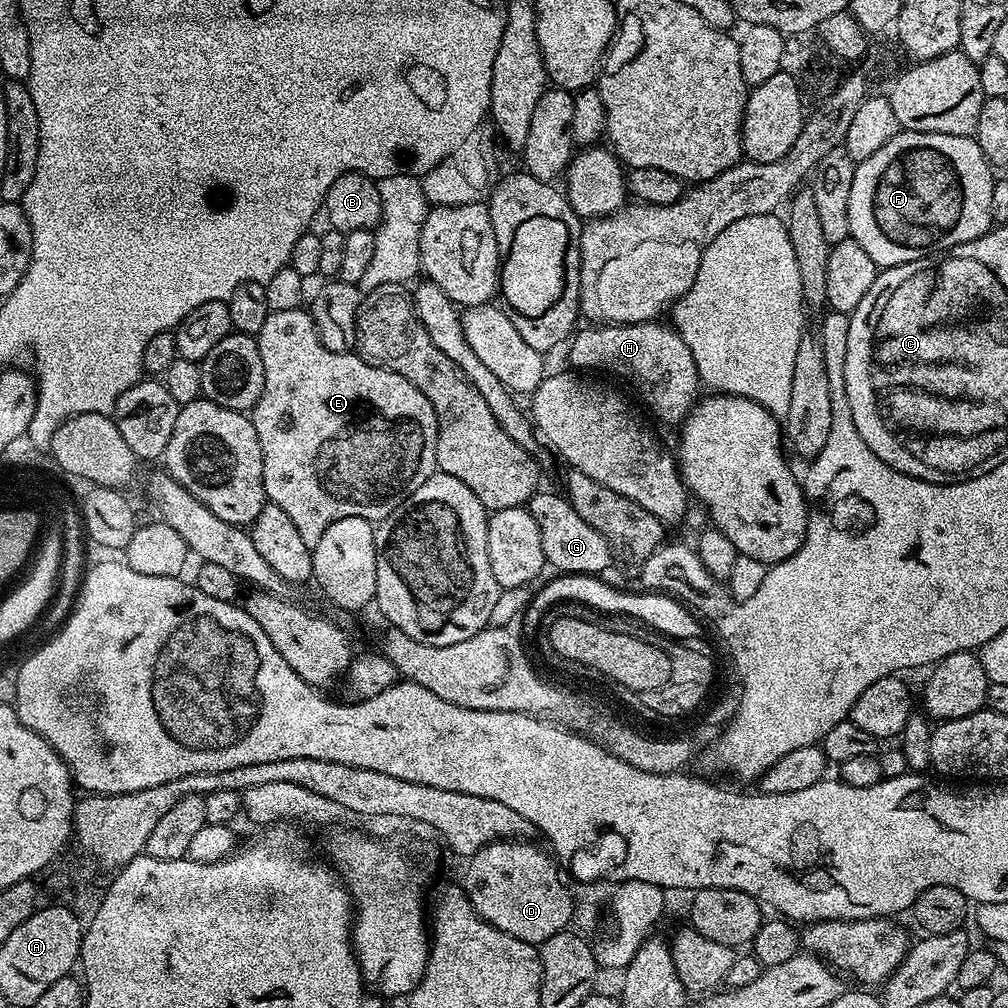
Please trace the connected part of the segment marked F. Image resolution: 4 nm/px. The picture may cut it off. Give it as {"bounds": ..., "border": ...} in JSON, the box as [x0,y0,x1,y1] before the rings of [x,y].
{"bounds":[849,130,994,269],"border":[[[902,130],[882,150],[870,154],[870,158],[859,161],[854,174],[854,186],[850,186],[850,230],[849,237],[874,258],[877,269],[893,268],[906,262],[921,260],[923,256],[931,256],[937,252],[944,252],[948,248],[953,248],[966,242],[974,242],[980,236],[986,235],[993,227],[992,219],[992,186],[994,183],[993,165],[988,163],[988,159],[982,154],[978,142],[972,136],[955,136],[954,134],[934,134],[933,132],[909,132]]]}

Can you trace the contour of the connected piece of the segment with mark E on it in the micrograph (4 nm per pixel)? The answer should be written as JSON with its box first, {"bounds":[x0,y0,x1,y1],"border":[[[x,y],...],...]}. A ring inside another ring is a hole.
{"bounds":[250,307,437,548],"border":[[[303,307],[269,312],[255,338],[258,354],[262,354],[264,393],[251,410],[250,428],[256,433],[260,455],[264,458],[264,495],[271,503],[286,510],[286,514],[290,514],[290,522],[294,522],[294,527],[302,536],[302,542],[308,548],[315,548],[318,538],[326,534],[326,526],[338,522],[338,518],[366,518],[373,522],[384,520],[402,503],[411,489],[422,486],[422,482],[426,482],[426,478],[430,478],[433,472],[437,471],[436,411],[430,398],[426,398],[426,394],[422,394],[422,390],[418,390],[418,386],[414,386],[414,382],[410,382],[407,376],[369,364],[355,351],[330,350],[318,338],[318,330],[312,321],[311,311]]]}

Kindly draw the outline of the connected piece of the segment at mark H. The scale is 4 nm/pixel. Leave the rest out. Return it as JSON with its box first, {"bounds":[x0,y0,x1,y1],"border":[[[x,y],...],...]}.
{"bounds":[567,320,702,426],"border":[[[650,320],[640,324],[581,327],[567,345],[568,360],[576,367],[573,369],[593,368],[596,372],[609,372],[633,384],[637,394],[644,399],[645,406],[658,419],[669,420],[676,426],[688,415],[697,399],[696,391],[701,391],[702,381],[696,369],[694,354],[690,354],[690,346],[682,342],[671,323],[662,323]]]}

